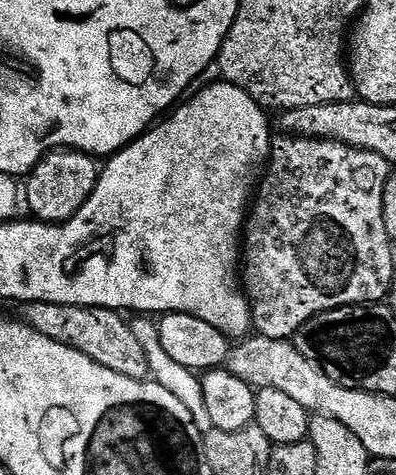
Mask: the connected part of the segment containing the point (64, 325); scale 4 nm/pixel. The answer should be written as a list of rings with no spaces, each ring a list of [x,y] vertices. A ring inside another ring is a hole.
[[[38,305],[33,308],[32,326],[41,335],[47,335],[57,343],[78,351],[93,363],[104,369],[112,369],[117,375],[127,375],[130,379],[145,380],[150,371],[150,359],[142,348],[134,331],[125,323],[123,316],[116,311],[104,311],[89,307],[51,307]]]

